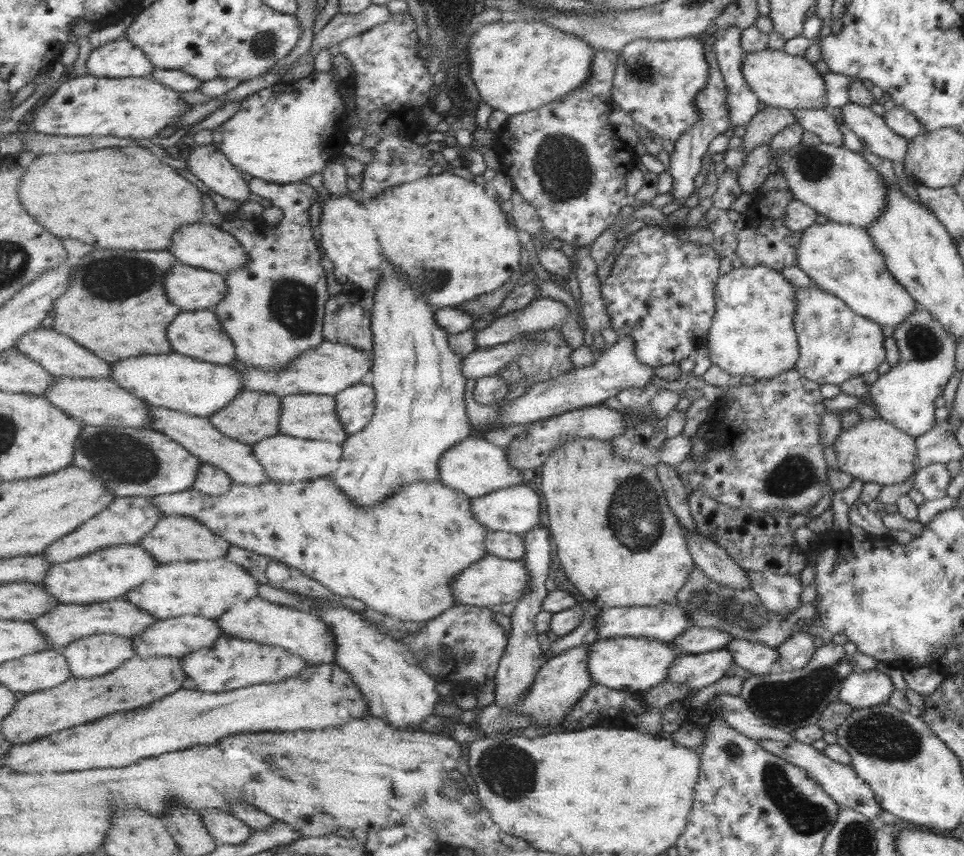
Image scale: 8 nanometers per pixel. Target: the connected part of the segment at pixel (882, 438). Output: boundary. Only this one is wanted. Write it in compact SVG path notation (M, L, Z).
M877 417L840 430L832 448L837 459L837 468L842 473L859 479L861 483L895 485L903 483L917 468L915 437L897 429L893 424Z

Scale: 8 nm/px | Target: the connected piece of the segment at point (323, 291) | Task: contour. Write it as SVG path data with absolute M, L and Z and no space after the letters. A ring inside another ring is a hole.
M251 177L248 183L253 194L269 199L273 207L283 210L284 217L277 226L271 228L271 225L265 226L259 220L253 224L247 219L223 215L219 226L241 241L247 253L251 255L251 262L245 268L224 275L229 286L229 296L223 302L219 302L213 310L235 341L238 362L245 366L253 366L255 370L281 372L289 368L289 364L295 362L302 354L308 353L325 341L325 306L332 296L327 290L329 286L325 278L326 270L321 266L323 250L321 246L317 246L315 232L311 226L311 206L317 200L319 192L303 182L280 185Z

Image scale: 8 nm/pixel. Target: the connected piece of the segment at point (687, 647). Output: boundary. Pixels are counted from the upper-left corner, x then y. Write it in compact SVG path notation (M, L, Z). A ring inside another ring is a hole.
M693 626L687 630L685 635L669 642L669 645L671 645L673 649L677 649L679 653L689 651L691 654L696 655L719 650L731 639L731 634L727 632L720 632L715 628Z

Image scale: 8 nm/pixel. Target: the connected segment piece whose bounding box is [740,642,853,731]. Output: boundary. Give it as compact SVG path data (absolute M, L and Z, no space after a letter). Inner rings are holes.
M820 643L811 660L799 670L781 671L775 668L769 674L754 675L743 680L740 697L749 705L755 717L763 719L763 723L771 727L793 731L815 724L826 706L837 699L841 682L853 671L847 656L843 645Z

